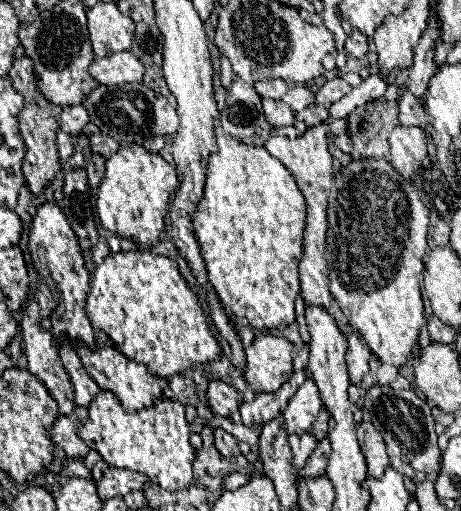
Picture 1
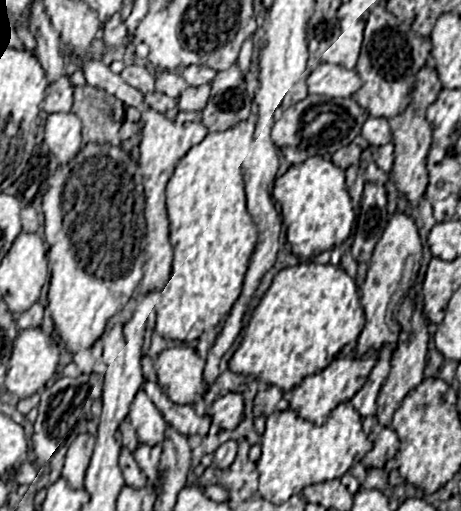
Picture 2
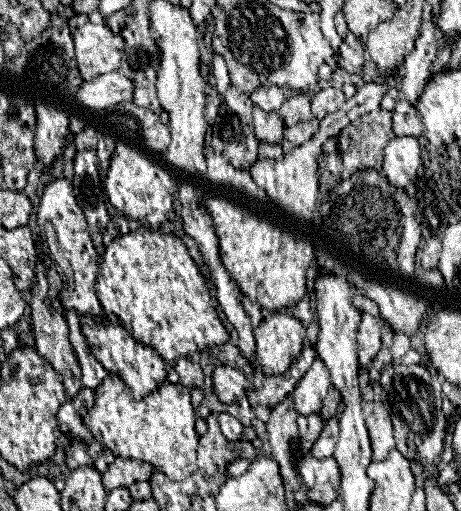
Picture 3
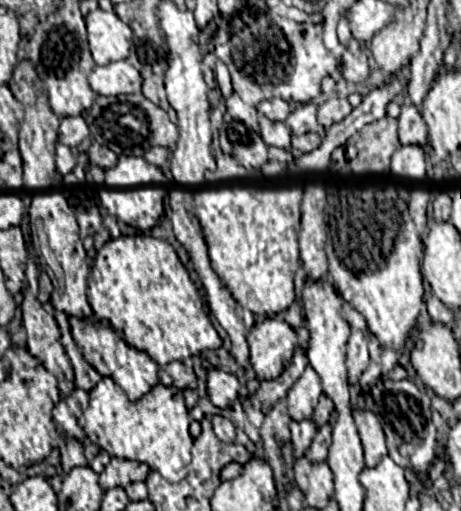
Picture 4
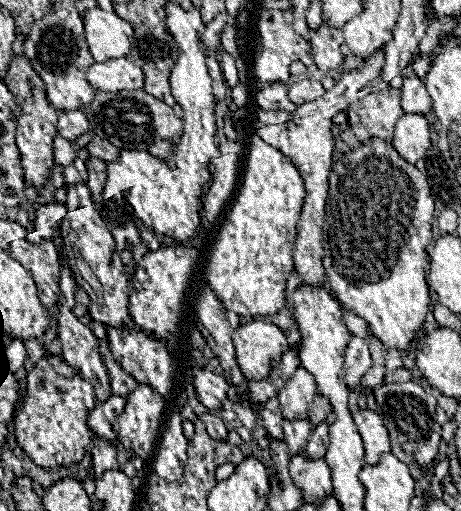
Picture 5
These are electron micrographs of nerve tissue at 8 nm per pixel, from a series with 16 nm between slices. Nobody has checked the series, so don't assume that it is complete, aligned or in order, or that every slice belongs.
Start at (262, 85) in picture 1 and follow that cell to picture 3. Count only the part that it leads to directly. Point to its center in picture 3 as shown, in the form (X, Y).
(270, 98)

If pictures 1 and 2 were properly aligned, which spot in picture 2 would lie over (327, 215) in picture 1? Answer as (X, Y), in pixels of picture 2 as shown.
(143, 202)

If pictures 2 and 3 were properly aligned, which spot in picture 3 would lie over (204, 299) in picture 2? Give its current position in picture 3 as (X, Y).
(258, 261)

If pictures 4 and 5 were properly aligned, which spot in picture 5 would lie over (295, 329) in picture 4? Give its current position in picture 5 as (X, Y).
(285, 332)

